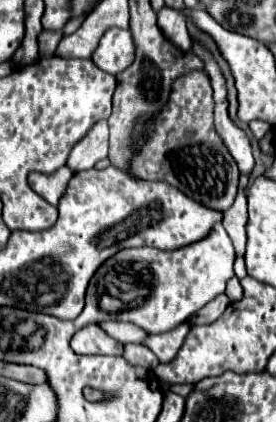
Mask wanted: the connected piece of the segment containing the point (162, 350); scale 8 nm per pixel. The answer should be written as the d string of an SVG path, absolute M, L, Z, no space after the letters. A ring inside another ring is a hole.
M183 323L183 325L171 329L163 335L147 335L147 339L143 343L145 343L145 347L149 347L159 357L161 363L167 363L177 355L187 333L189 333L189 325Z

